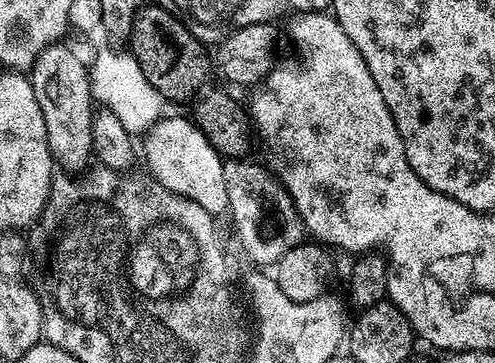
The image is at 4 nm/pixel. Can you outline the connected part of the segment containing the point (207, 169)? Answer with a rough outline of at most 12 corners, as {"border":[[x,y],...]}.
{"border":[[192,118],[144,132],[158,183],[221,217],[230,210],[223,156]]}

